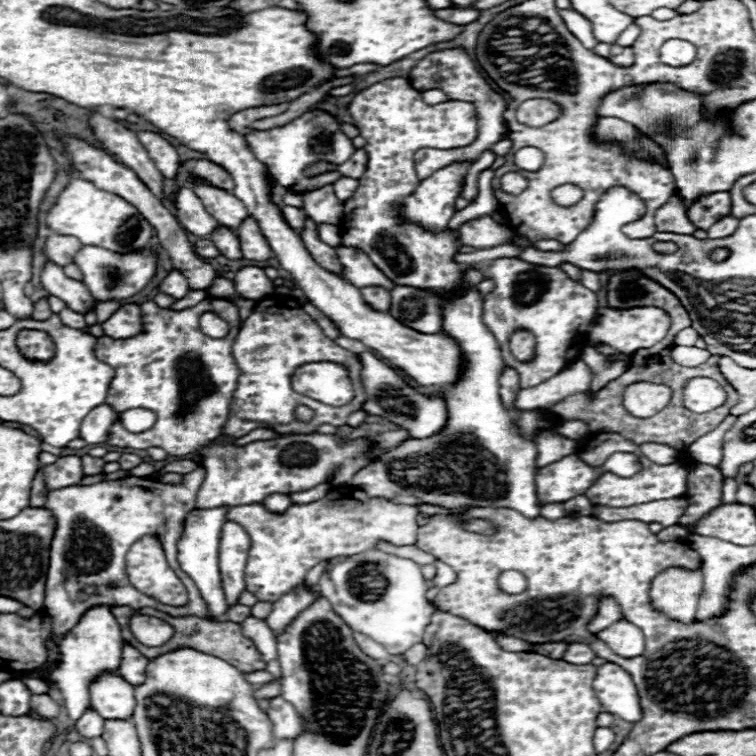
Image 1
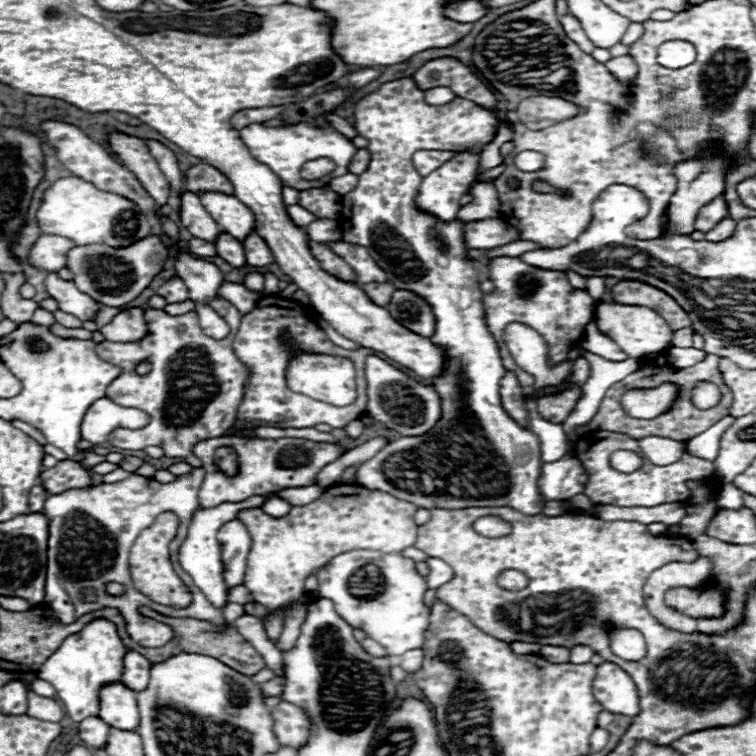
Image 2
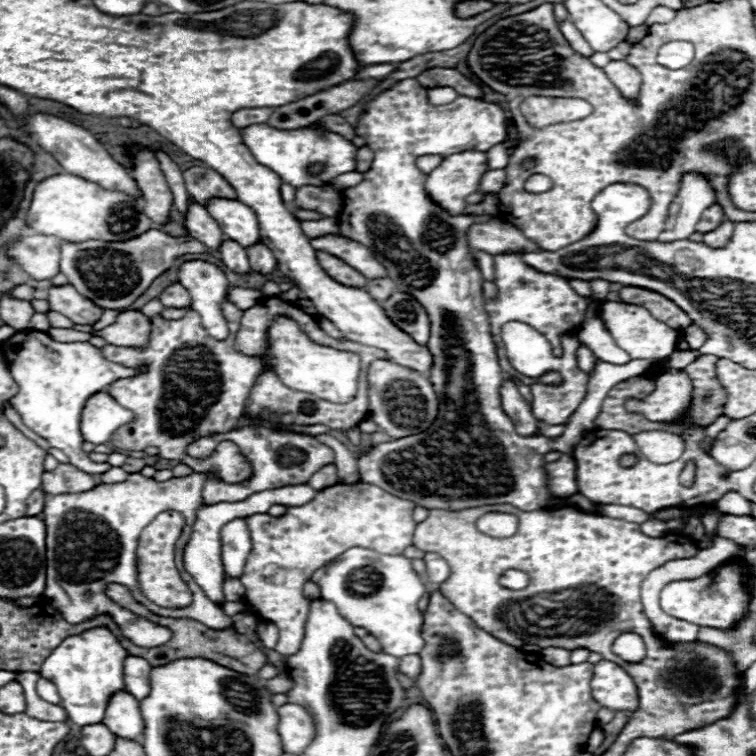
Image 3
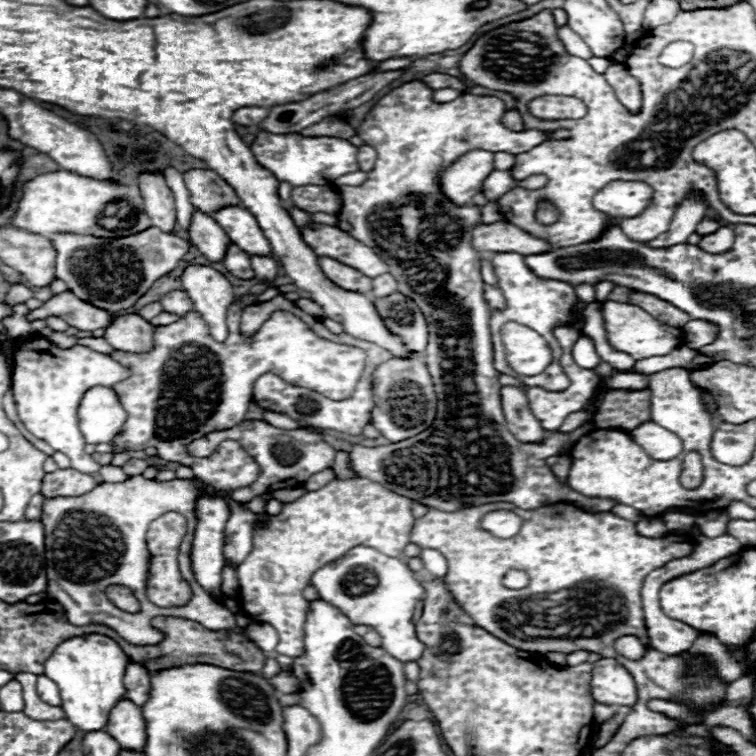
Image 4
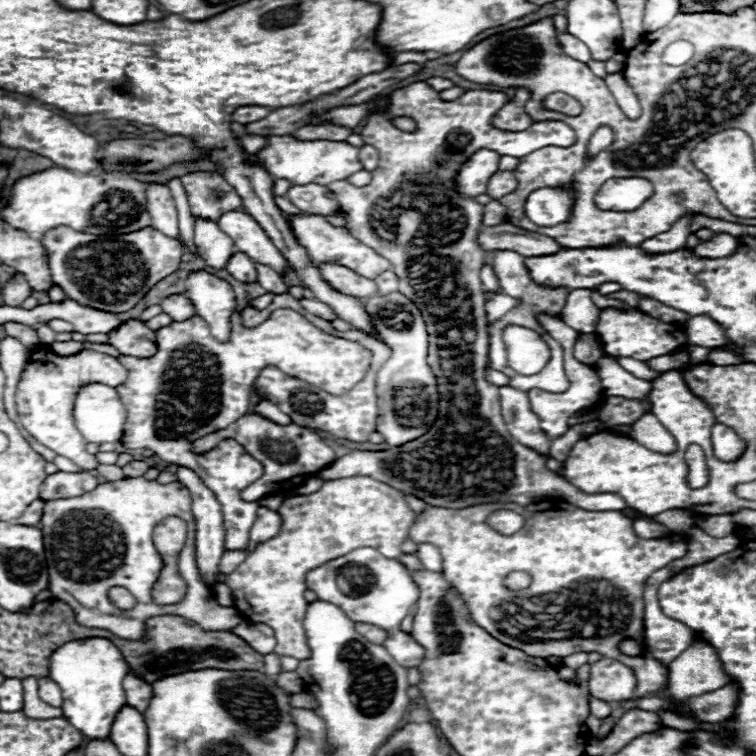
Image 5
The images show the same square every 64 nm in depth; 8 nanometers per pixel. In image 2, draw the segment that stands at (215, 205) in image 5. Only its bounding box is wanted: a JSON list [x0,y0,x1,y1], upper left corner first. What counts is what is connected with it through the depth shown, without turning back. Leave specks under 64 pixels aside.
[184,164,234,194]

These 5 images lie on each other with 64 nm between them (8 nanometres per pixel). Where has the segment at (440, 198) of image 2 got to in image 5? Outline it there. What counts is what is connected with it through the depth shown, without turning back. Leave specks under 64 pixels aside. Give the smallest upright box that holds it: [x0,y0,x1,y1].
[456,150,500,196]

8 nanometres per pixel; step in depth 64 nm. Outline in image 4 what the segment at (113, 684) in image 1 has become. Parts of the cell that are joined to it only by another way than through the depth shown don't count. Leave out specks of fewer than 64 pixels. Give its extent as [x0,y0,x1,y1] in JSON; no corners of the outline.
[108,700,146,752]

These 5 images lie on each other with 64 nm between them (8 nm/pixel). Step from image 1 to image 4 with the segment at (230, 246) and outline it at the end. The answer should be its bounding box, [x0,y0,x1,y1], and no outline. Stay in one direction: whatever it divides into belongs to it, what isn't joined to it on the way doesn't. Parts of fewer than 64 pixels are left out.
[224,244,254,280]

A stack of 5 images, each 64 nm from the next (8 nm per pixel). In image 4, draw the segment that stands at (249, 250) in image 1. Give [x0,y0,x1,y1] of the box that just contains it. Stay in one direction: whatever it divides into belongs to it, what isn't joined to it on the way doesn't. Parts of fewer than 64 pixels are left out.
[250,256,278,286]

